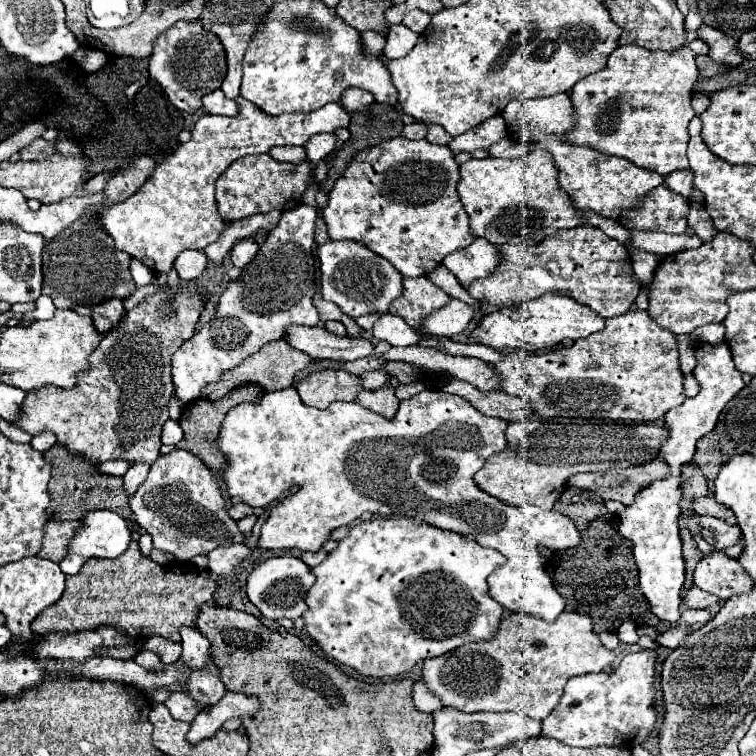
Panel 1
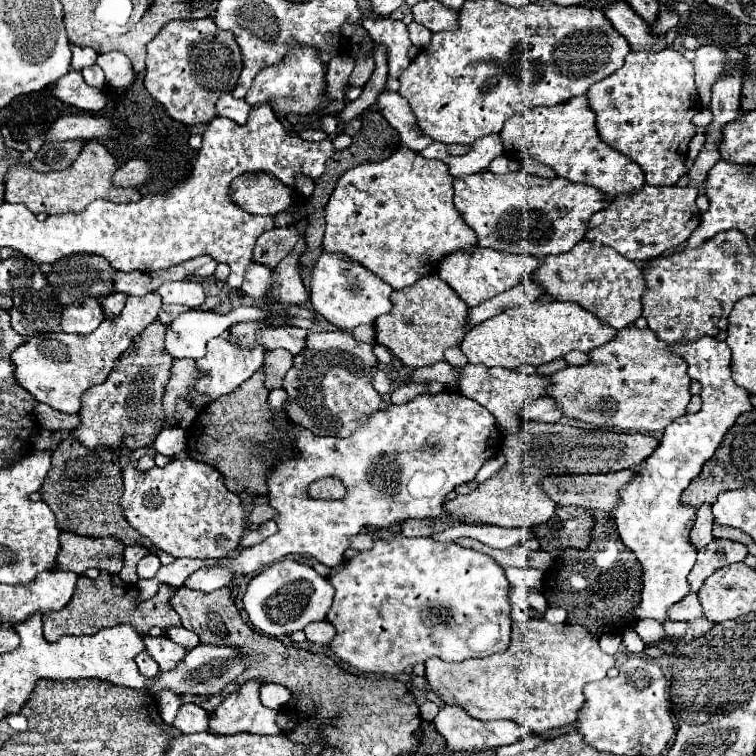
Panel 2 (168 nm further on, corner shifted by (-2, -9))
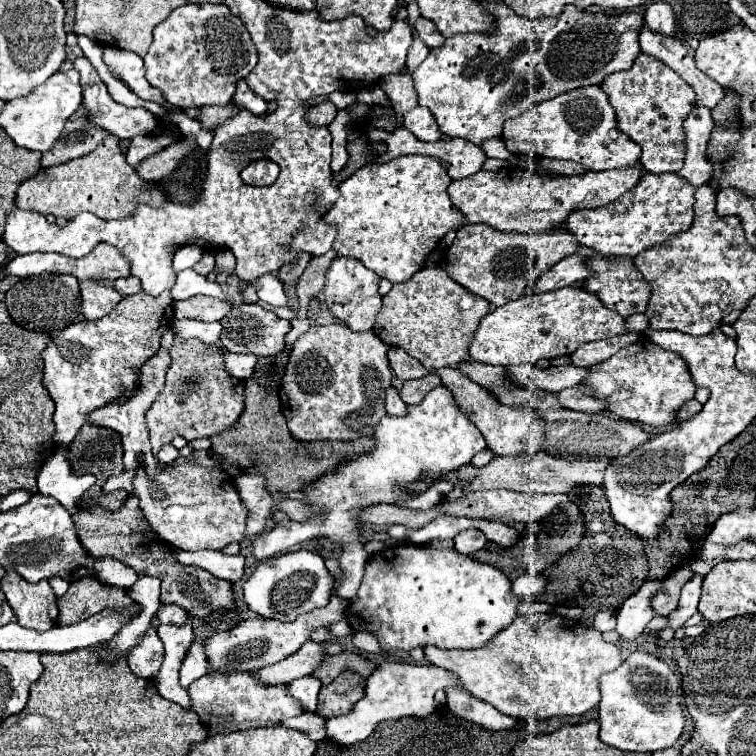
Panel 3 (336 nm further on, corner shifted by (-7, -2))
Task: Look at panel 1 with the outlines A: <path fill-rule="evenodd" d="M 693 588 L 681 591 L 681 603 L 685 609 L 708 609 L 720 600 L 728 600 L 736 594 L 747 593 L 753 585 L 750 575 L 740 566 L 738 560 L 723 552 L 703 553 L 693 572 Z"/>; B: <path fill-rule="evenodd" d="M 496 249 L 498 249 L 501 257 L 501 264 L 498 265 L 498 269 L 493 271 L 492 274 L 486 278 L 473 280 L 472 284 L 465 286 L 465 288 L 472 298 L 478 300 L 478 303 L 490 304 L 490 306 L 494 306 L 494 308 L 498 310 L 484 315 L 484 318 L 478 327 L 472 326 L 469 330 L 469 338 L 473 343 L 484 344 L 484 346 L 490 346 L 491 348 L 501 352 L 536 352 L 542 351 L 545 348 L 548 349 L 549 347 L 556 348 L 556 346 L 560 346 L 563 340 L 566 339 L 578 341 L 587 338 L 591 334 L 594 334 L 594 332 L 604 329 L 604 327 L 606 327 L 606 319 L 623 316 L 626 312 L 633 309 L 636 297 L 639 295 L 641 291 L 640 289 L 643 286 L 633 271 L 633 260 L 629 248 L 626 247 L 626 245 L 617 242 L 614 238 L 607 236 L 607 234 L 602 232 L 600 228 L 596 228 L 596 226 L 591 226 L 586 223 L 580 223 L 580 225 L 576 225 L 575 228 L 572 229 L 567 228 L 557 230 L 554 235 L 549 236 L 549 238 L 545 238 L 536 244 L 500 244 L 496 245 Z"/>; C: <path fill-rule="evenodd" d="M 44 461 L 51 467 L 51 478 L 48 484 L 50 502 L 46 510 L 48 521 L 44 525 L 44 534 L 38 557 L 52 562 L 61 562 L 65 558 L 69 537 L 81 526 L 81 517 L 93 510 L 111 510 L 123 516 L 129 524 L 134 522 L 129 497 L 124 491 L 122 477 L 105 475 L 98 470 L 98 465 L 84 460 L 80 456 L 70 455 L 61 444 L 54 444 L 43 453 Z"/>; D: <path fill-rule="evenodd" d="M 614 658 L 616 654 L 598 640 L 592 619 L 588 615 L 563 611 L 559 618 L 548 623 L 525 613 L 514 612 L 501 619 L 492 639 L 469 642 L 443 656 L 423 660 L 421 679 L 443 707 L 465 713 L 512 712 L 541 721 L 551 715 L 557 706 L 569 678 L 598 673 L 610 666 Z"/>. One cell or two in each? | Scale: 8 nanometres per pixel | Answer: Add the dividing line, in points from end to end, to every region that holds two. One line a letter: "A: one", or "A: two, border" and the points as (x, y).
A: two, border (695, 584), (697, 587), (721, 598)
B: two, border (498, 310), (526, 303), (548, 291), (556, 291), (591, 307), (605, 319)
C: two, border (49, 519), (65, 520), (80, 521)
D: one

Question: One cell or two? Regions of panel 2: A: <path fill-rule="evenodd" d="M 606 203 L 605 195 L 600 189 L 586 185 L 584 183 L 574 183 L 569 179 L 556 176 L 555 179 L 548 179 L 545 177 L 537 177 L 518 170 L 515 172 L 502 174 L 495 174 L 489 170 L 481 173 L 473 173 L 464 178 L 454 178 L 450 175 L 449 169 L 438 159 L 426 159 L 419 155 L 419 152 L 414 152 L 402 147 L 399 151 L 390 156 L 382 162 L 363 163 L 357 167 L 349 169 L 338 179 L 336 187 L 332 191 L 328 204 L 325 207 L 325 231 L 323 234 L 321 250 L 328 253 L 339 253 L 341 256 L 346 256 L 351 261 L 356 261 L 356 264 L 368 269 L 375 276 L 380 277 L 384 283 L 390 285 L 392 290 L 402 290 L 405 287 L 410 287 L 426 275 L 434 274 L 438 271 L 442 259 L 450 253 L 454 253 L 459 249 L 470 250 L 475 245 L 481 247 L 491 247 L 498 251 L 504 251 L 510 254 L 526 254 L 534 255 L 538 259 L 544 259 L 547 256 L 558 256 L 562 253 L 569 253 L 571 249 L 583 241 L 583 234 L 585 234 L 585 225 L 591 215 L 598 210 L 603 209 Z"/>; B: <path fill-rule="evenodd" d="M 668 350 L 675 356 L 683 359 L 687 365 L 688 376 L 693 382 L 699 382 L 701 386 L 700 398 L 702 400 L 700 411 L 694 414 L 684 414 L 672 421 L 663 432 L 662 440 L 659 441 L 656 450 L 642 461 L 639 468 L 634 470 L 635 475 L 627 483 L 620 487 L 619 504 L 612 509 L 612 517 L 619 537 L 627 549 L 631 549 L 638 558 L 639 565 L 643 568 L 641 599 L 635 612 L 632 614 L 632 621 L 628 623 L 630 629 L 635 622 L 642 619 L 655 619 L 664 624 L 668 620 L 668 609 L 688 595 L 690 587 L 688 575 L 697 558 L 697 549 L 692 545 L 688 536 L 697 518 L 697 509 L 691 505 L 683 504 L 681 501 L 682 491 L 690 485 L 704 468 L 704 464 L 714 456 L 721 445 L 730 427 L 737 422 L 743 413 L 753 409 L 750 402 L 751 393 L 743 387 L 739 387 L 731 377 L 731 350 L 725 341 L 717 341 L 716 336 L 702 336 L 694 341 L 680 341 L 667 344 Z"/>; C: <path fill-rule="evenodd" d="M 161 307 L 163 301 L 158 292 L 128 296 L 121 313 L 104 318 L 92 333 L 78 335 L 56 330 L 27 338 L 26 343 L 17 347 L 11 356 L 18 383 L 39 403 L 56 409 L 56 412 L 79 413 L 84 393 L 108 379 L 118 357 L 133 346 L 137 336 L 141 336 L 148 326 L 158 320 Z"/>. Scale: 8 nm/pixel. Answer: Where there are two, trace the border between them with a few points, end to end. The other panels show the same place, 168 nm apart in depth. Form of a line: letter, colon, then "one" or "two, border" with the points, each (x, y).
A: two, border (455, 178), (452, 182), (453, 204), (461, 219), (475, 233), (479, 243)
B: one
C: one

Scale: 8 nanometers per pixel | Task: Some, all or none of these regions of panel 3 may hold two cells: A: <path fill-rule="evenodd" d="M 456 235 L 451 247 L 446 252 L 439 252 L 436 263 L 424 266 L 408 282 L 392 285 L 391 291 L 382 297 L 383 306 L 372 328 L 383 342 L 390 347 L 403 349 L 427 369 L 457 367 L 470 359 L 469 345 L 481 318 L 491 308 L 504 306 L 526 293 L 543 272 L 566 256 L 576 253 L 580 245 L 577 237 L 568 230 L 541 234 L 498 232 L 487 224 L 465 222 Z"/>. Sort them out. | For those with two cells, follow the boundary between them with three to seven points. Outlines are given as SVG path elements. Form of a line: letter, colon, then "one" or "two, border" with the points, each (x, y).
A: two, border (437, 262), (460, 285), (472, 293), (480, 295), (491, 307)

